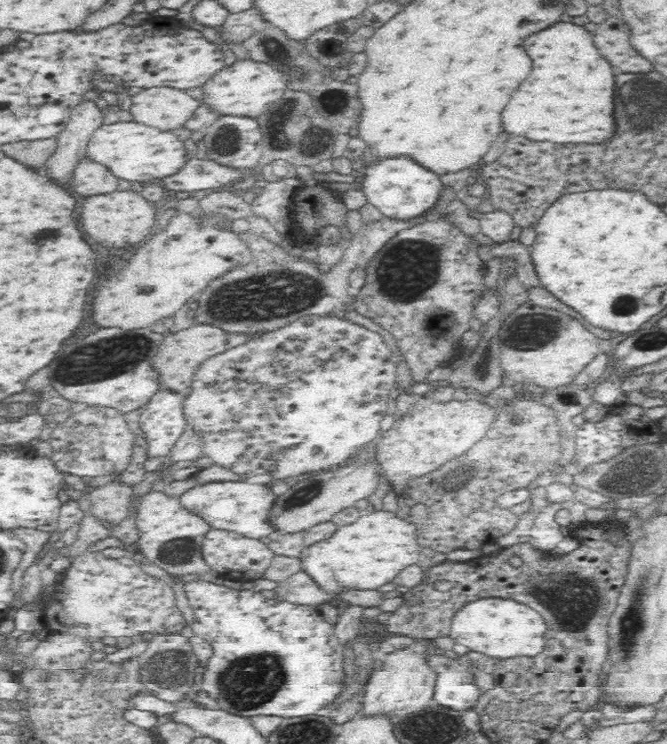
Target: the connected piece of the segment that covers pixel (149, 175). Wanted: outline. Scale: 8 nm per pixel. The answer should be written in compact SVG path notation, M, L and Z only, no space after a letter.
M116 121L97 128L87 141L83 142L87 155L110 168L112 174L132 182L148 182L156 178L174 176L182 170L193 157L186 159L184 143L173 131L163 131L156 127L132 121Z

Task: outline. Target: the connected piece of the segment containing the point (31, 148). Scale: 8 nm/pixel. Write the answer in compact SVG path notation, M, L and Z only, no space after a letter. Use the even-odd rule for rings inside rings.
M50 137L46 142L14 142L4 144L2 152L6 152L10 158L16 158L24 164L30 164L32 168L42 168L46 158L57 149L57 138Z

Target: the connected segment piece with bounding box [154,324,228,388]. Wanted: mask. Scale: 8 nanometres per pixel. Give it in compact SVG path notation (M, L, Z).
M196 324L192 328L186 328L186 330L180 330L168 338L164 338L162 342L162 348L160 348L160 354L156 356L154 360L154 366L158 368L158 372L164 374L162 382L172 388L176 386L174 384L174 376L180 376L182 378L182 384L190 384L192 382L192 376L196 374L198 366L204 364L204 360L210 360L212 356L218 356L222 352L228 350L228 334L224 330L220 330L218 326L208 326L208 324Z

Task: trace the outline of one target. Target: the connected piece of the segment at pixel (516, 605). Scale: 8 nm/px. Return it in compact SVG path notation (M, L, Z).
M481 598L466 603L461 609L455 608L449 637L470 651L494 658L538 657L545 652L548 632L545 617L530 606L504 598Z

